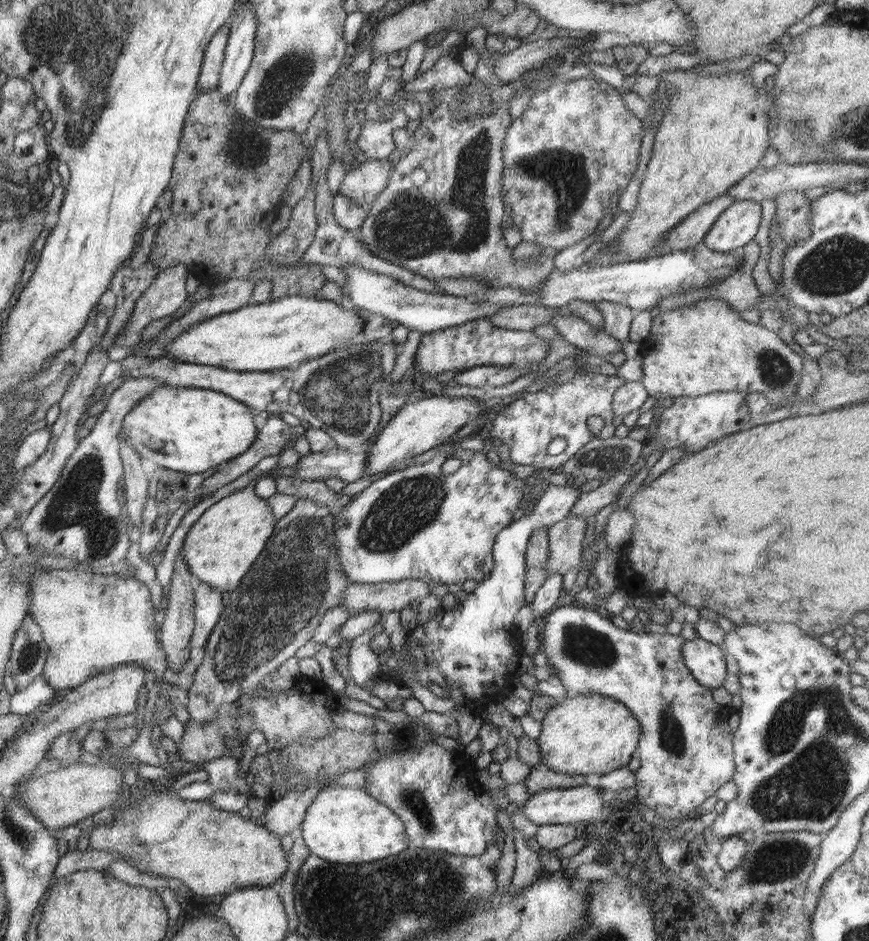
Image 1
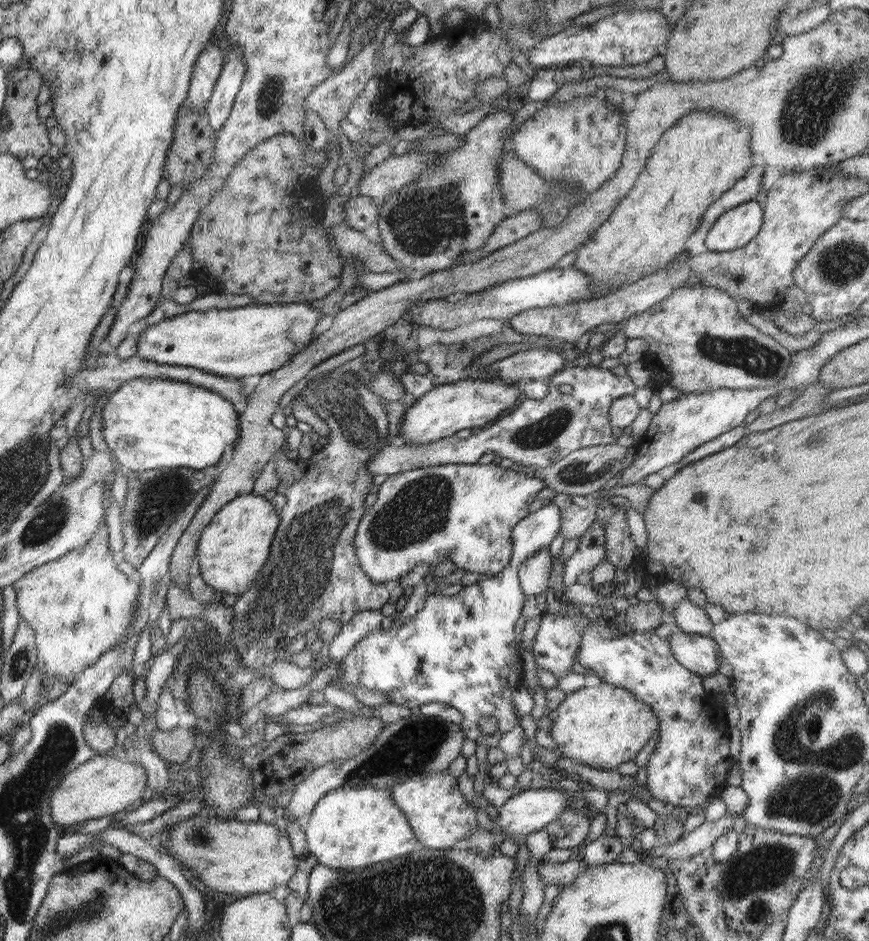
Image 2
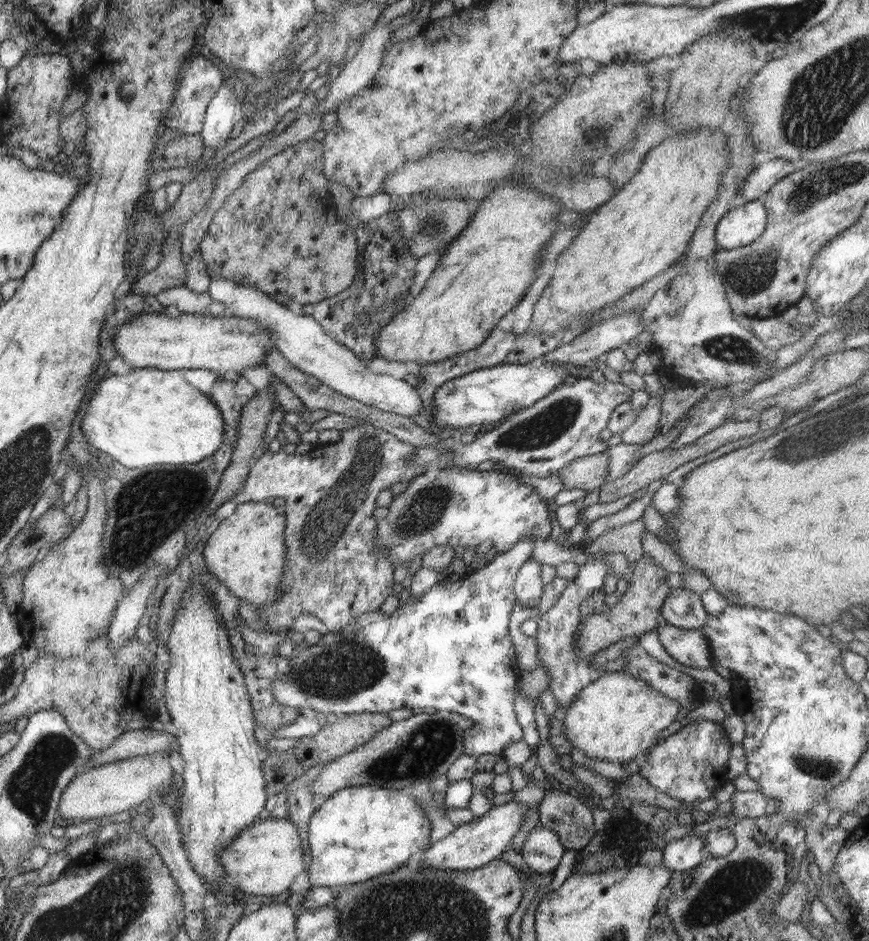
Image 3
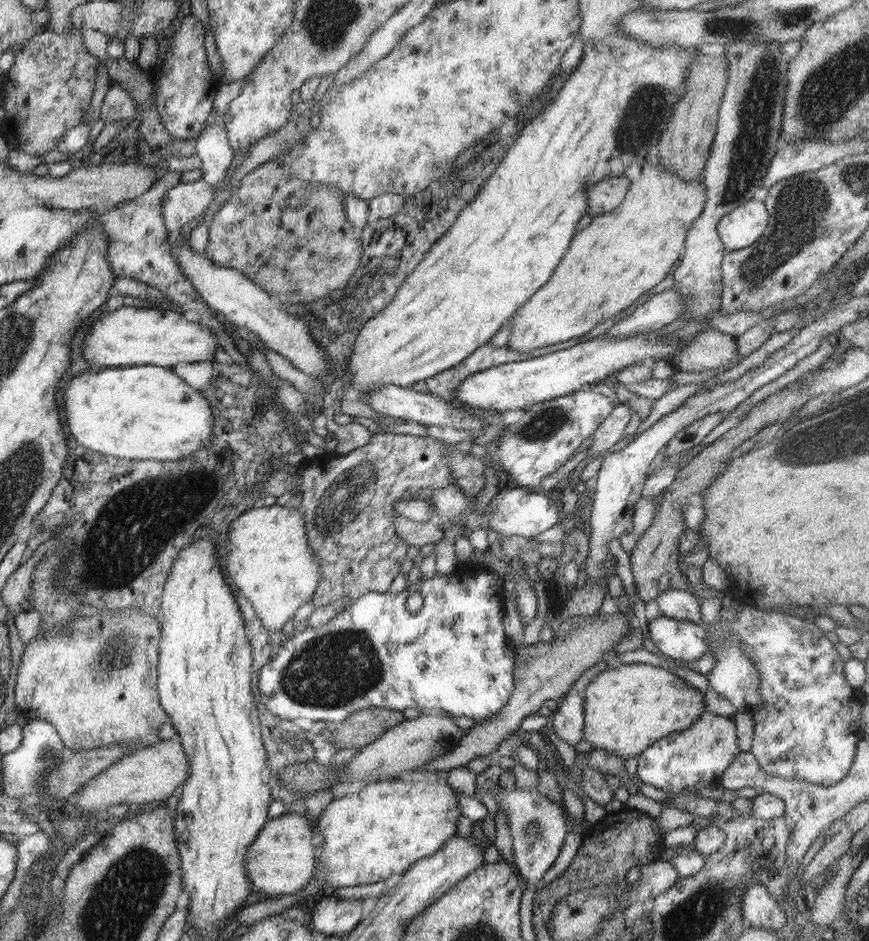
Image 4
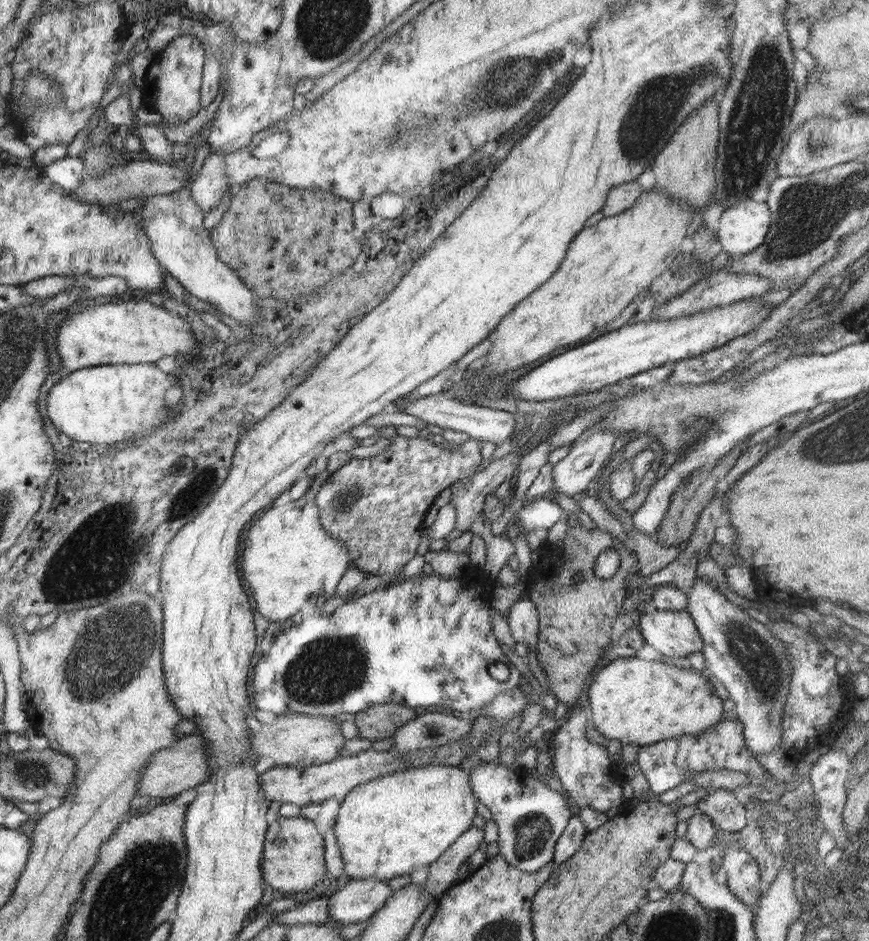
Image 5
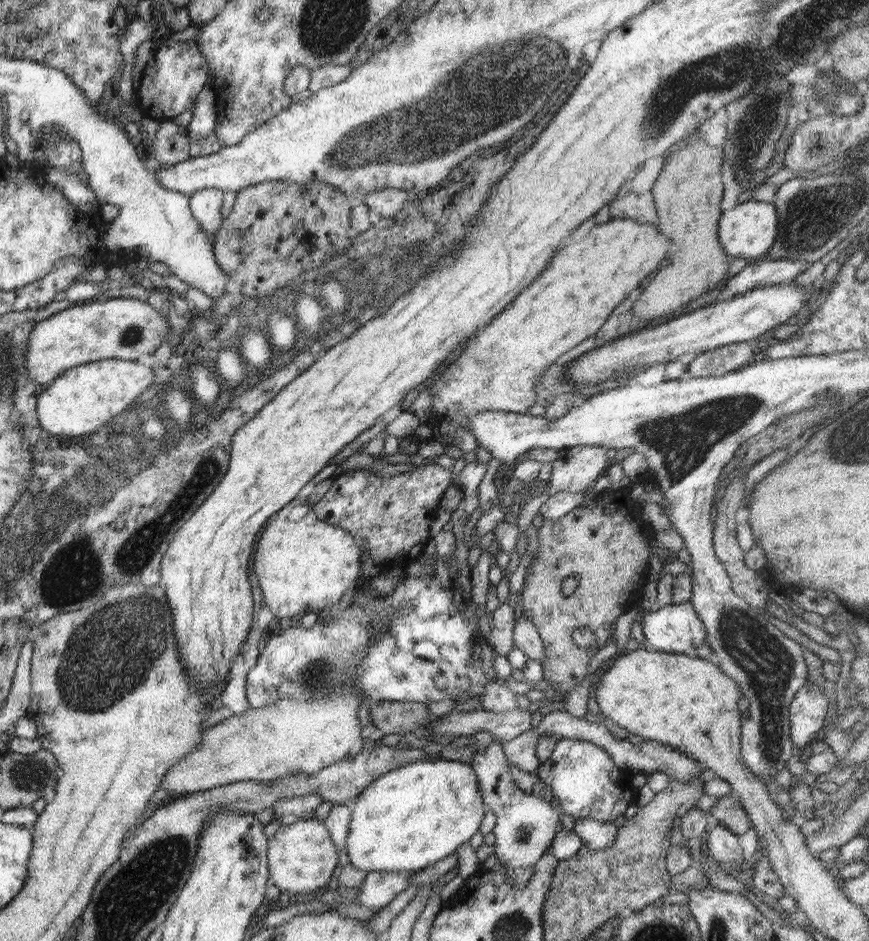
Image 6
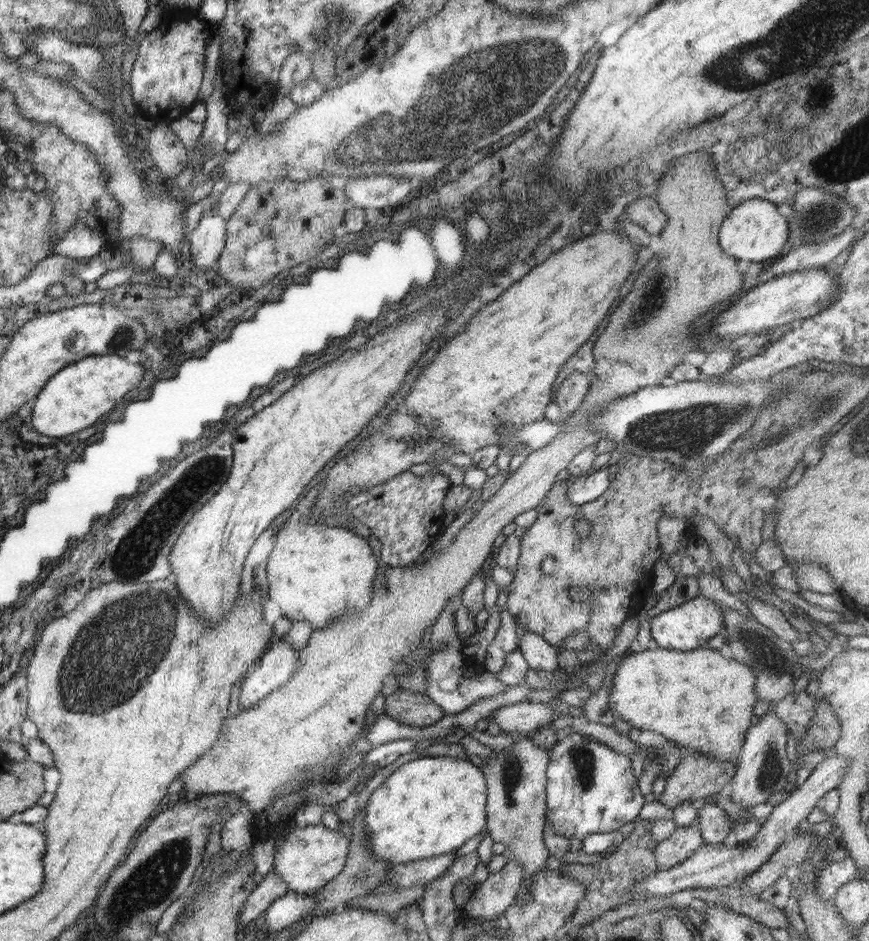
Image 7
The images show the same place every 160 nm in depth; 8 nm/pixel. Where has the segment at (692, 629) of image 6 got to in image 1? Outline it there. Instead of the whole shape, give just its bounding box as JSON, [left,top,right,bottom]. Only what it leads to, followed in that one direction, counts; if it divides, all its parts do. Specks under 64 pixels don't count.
[681,637,728,690]

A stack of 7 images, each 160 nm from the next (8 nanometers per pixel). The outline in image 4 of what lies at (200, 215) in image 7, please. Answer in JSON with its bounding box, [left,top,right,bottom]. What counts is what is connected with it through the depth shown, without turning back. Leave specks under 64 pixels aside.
[195,117,235,186]

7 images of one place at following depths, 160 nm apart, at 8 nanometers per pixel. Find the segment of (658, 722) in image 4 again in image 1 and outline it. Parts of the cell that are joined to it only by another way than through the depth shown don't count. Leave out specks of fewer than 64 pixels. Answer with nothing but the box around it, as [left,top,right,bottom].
[537,694,642,775]

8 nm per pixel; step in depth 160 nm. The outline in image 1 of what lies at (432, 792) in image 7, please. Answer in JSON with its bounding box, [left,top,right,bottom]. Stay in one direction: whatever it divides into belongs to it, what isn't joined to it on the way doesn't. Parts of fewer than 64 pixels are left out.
[300,785,410,862]

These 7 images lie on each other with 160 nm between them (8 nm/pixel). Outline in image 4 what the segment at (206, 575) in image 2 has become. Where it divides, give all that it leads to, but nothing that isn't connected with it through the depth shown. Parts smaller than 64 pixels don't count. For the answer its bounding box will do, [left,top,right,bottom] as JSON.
[226,505,321,632]

